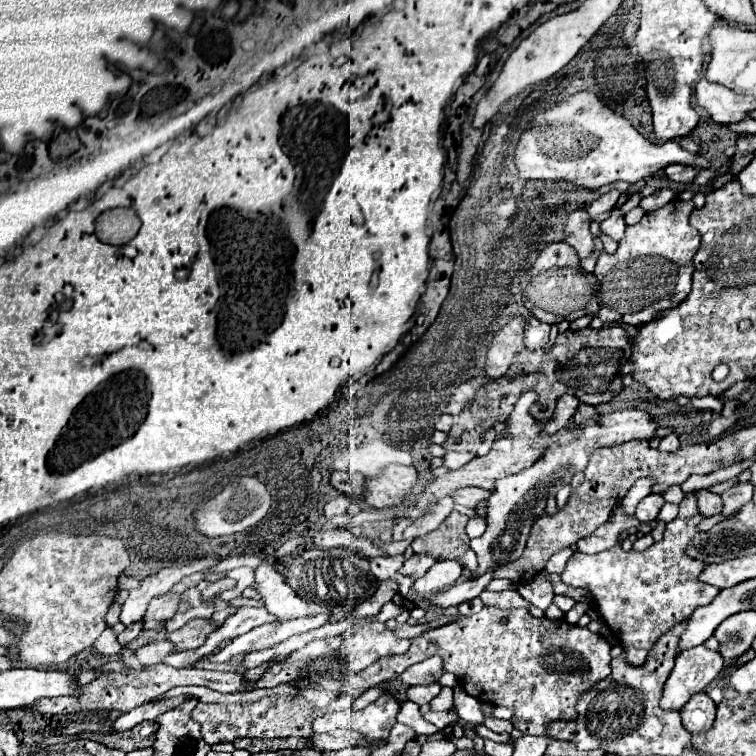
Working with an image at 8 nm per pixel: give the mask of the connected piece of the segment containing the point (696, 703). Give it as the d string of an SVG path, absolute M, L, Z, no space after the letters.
M698 693L692 695L690 701L680 709L680 715L682 715L682 725L690 733L704 733L714 723L716 703L706 693Z

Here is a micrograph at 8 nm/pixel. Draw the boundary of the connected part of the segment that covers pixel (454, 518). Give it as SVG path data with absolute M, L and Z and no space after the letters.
M452 511L436 531L412 541L414 553L428 553L438 559L456 559L464 567L468 567L468 571L474 571L476 557L470 549L470 539L464 531L466 521L466 515Z

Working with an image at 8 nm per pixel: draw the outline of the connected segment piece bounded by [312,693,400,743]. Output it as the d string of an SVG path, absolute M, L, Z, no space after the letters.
M382 695L376 703L370 703L366 709L346 709L340 713L322 715L314 721L314 733L326 733L334 729L354 729L368 739L368 743L386 741L392 725L396 723L396 715L400 713L400 703L392 695Z

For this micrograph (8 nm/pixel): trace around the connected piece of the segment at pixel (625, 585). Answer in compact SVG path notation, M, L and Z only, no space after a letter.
M694 515L690 519L674 519L666 523L664 539L642 553L634 549L624 551L620 545L614 545L598 555L584 555L576 551L562 573L564 583L584 587L592 593L602 619L620 639L620 645L632 665L642 665L648 651L664 631L688 619L696 607L708 605L718 593L716 587L698 581L698 575L706 565L684 557L684 549L698 533L696 527L700 521L702 515Z

